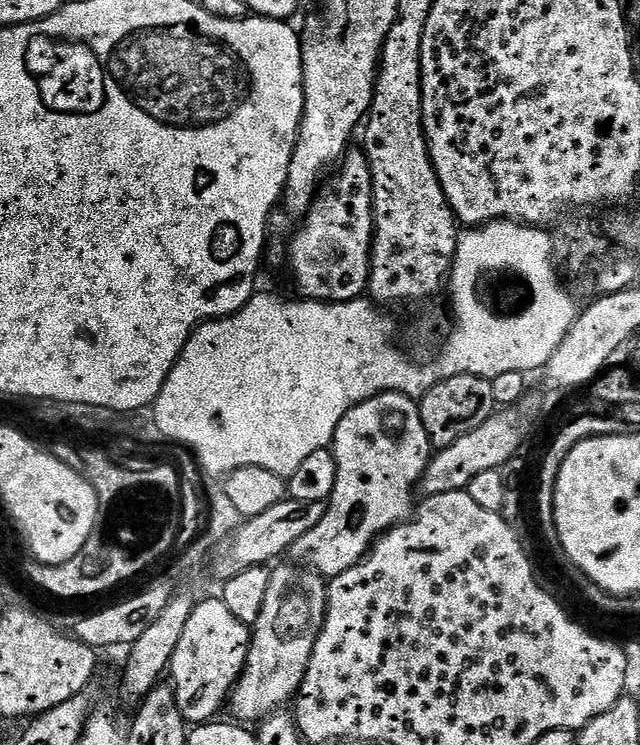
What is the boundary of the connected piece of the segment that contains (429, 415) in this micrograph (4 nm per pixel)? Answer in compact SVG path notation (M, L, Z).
M470 374L439 380L426 395L419 397L418 403L422 426L426 426L426 434L436 450L451 449L466 434L485 424L498 408L494 402L492 381Z

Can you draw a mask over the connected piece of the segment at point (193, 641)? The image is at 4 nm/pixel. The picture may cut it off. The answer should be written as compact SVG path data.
M222 598L201 599L194 606L194 614L182 630L182 642L174 650L170 665L170 683L176 689L176 701L182 718L189 725L215 721L220 711L225 711L232 690L244 671L250 647L249 625L238 622L230 614L230 606Z

